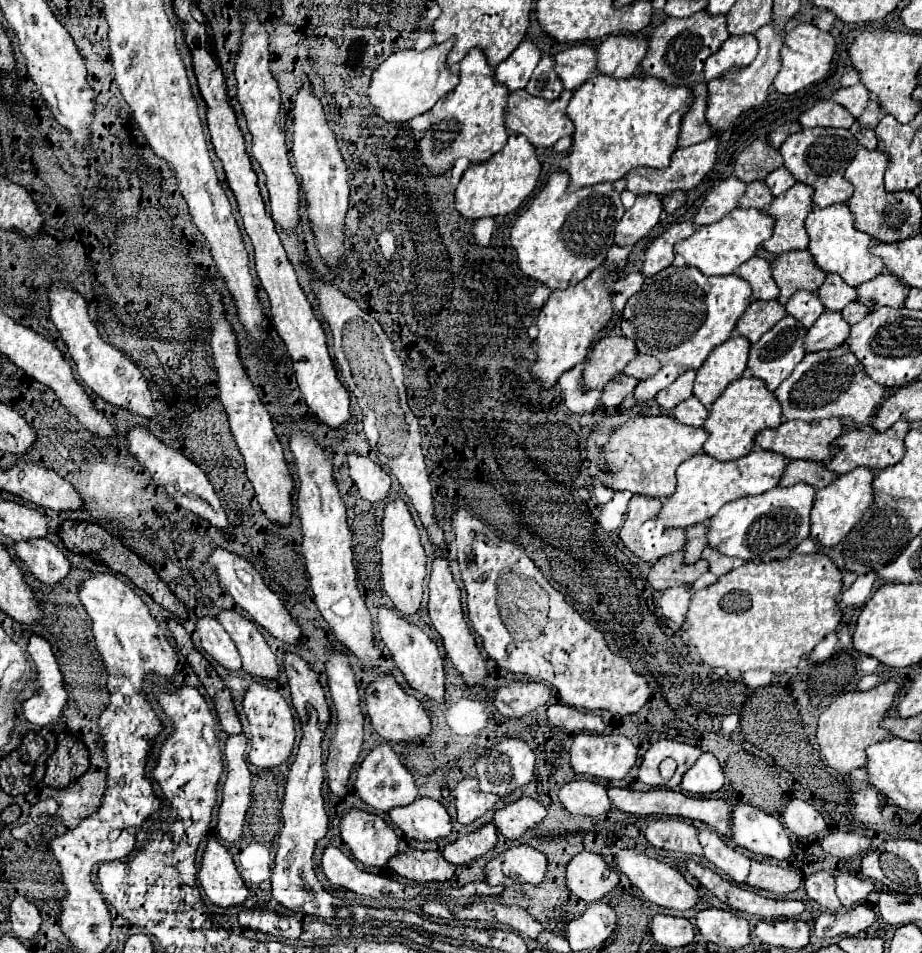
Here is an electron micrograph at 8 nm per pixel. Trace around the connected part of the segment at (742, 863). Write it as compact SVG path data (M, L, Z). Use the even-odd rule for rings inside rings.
M709 830L699 832L699 842L703 846L705 858L711 864L715 864L727 876L731 876L737 884L743 884L747 880L751 860L743 852L737 852L735 848L729 848L715 832L709 832Z

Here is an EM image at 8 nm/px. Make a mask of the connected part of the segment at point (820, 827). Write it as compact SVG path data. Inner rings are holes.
M791 800L787 804L783 812L783 824L791 834L809 840L819 838L827 830L823 816L803 800Z

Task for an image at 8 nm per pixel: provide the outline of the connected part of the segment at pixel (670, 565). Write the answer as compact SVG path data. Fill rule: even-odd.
M679 552L679 554L673 554L673 556L669 554L657 560L647 574L647 582L655 590L665 590L671 586L693 584L703 572L707 572L705 560L699 560L693 566L681 566L681 552Z

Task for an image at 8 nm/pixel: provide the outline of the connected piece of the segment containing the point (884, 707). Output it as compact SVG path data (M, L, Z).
M887 681L867 692L847 692L833 704L829 704L829 708L819 716L817 742L831 768L839 772L839 762L841 762L841 772L865 766L865 748L869 744L885 740L887 730L883 730L877 720L885 716L899 691L900 686L896 682Z

